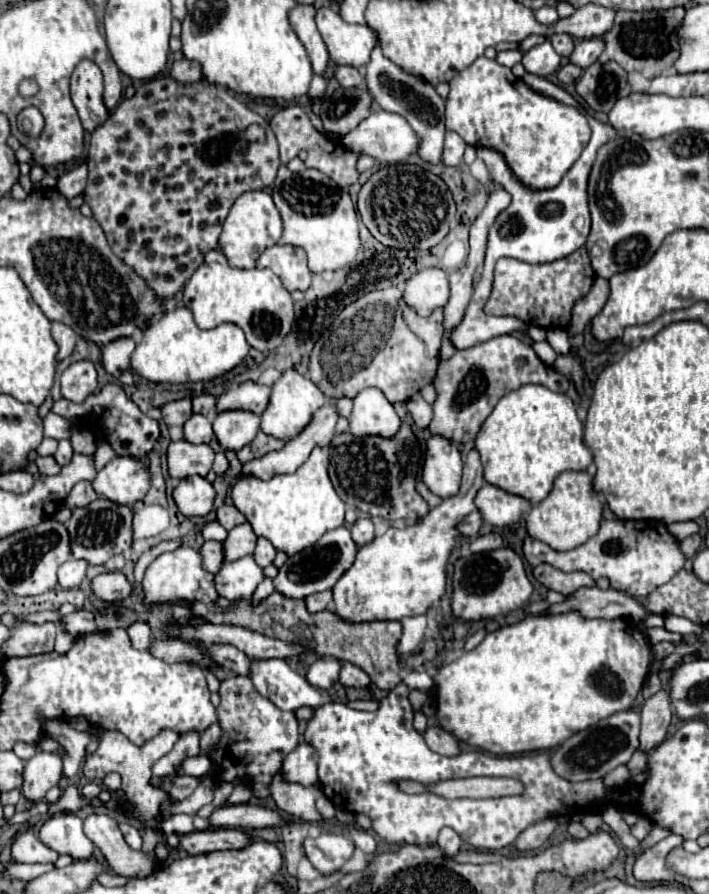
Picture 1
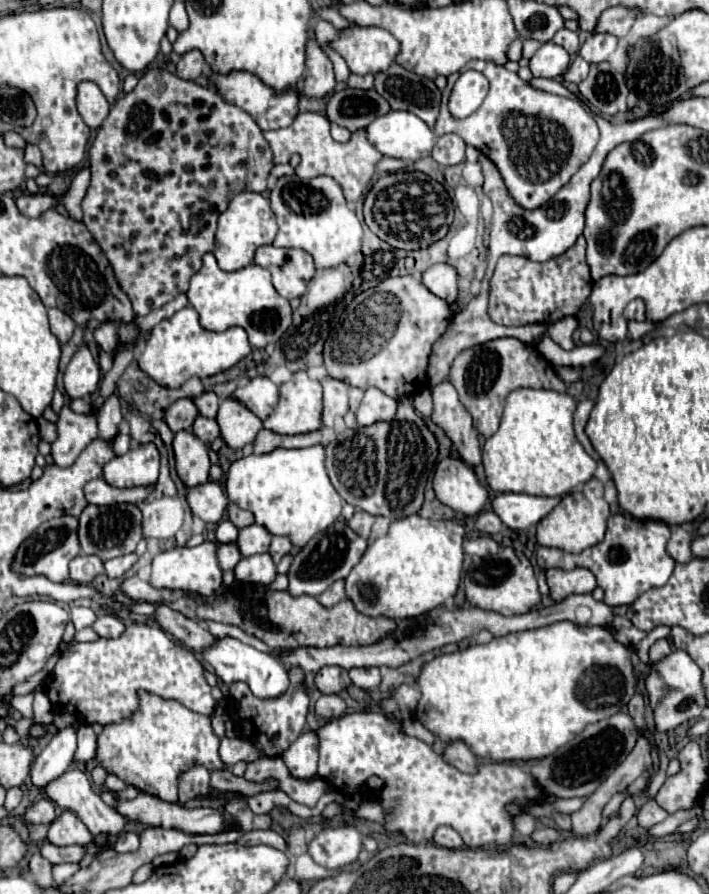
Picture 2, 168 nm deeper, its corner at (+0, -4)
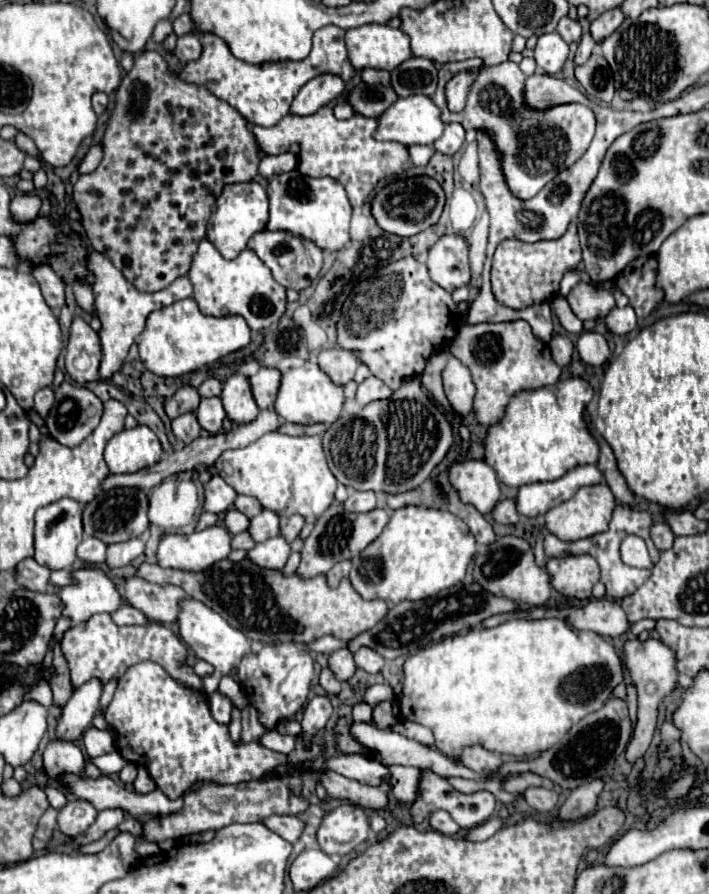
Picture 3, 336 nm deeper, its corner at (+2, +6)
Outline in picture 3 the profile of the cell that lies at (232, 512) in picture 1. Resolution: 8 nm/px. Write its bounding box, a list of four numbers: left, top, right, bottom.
[235,496,263,518]

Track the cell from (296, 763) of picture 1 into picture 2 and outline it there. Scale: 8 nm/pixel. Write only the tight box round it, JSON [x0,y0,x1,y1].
[283,732,317,778]

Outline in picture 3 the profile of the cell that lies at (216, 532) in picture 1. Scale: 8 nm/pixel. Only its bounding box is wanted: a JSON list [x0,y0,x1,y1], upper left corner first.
[223,508,249,534]

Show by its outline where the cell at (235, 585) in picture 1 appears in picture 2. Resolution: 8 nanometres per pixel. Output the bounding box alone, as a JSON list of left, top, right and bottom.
[235,554,277,584]

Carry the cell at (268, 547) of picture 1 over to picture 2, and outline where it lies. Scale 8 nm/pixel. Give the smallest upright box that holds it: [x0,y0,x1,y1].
[269,536,291,562]

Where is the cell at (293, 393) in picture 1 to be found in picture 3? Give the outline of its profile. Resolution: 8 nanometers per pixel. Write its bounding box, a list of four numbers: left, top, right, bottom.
[275,362,345,424]

